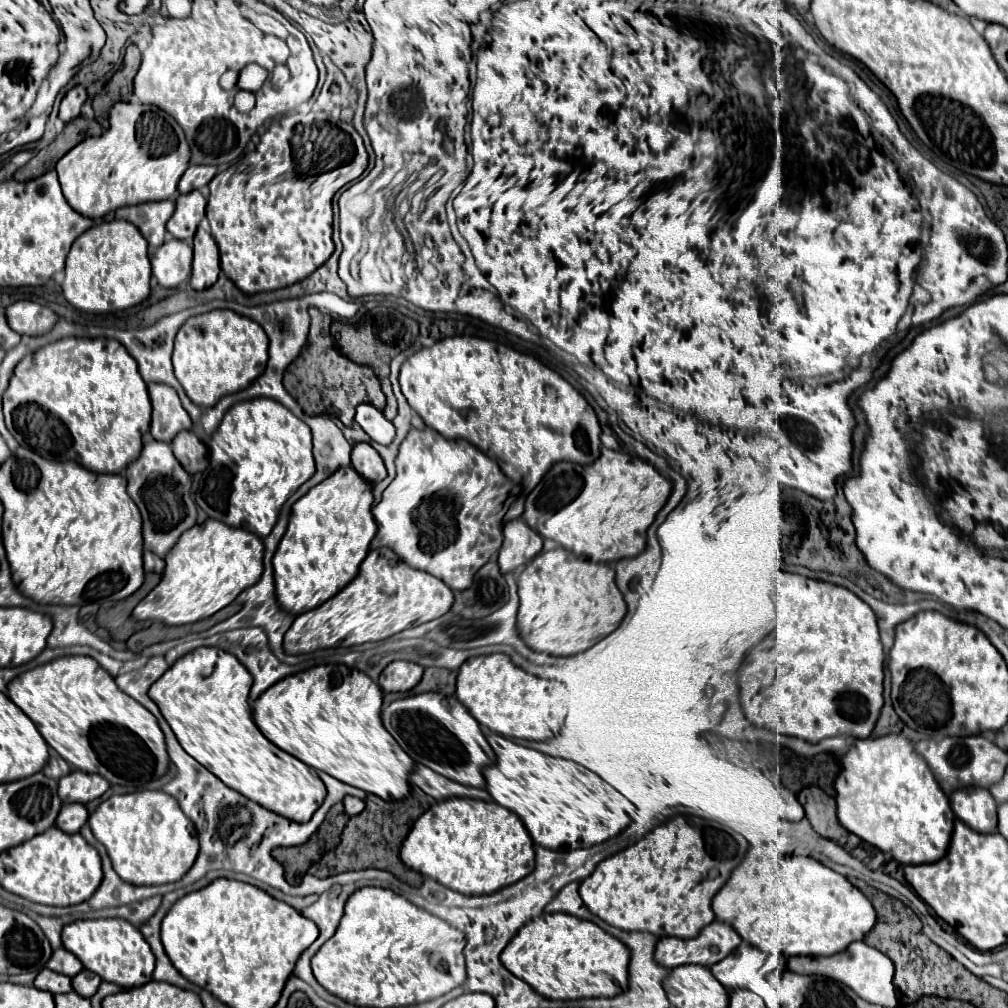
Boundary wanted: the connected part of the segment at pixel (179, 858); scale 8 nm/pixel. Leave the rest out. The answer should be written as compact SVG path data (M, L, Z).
M136 791L126 795L112 795L88 819L94 837L106 847L114 871L132 885L164 885L184 877L198 855L198 833L194 823L182 813L178 801L162 791Z

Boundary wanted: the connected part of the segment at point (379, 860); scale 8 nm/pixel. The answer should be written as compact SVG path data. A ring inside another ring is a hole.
M420 787L416 789L412 789L412 795L410 795L410 807L408 807L408 799L402 799L402 801L384 801L384 799L380 799L380 797L376 797L376 795L368 795L368 799L366 799L366 809L360 813L360 815L356 815L356 817L350 817L350 821L348 821L348 825L346 825L346 829L344 829L344 833L342 833L342 841L340 841L340 845L336 847L336 851L334 851L334 855L331 855L330 859L323 859L319 861L319 873L318 876L320 878L329 877L332 875L336 875L345 871L352 871L352 869L368 869L368 867L376 867L376 869L384 869L384 871L390 871L392 875L396 875L400 881L404 881L404 883L408 883L408 885L412 885L412 887L420 887L422 885L422 875L420 873L416 873L416 871L410 871L402 861L400 861L400 845L402 845L402 841L406 839L406 835L408 835L408 809L410 809L410 829L412 829L412 825L414 825L414 821L428 809L428 807L432 807L436 801L430 797L430 795L424 795L424 791L420 791Z

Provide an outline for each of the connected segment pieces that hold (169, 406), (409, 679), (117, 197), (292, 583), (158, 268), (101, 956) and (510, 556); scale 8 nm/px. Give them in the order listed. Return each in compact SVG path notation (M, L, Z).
M162 383L148 385L150 401L152 401L152 423L150 433L154 439L172 441L180 431L190 429L192 421L184 407L180 405L178 393Z
M392 661L380 675L380 687L388 693L404 693L416 687L422 679L424 667L412 661Z
M116 103L110 111L110 129L108 133L100 137L90 137L82 143L78 143L74 149L70 149L56 165L58 179L62 185L62 193L66 201L74 207L74 211L82 213L84 217L102 217L108 211L114 211L118 207L136 205L144 201L160 201L170 199L176 193L178 181L188 167L190 159L190 147L184 137L184 131L180 125L164 111L160 111L154 105L142 105L142 103Z
M340 467L340 469L338 469L336 473L332 473L328 479L324 479L324 481L318 483L314 489L310 489L308 495L304 495L300 501L296 501L296 505L294 505L294 509L292 509L294 517L290 517L288 531L286 531L286 535L282 537L282 541L280 541L280 545L278 545L278 551L276 551L274 559L272 559L272 563L274 563L274 575L276 575L276 577L274 577L274 581L276 581L276 597L278 597L278 603L280 603L286 611L290 611L292 615L300 615L302 611L316 609L316 607L320 607L320 603L326 603L328 599L332 599L332 595L336 595L340 589L344 589L344 587L358 575L360 563L366 559L366 555L368 555L368 551L370 551L370 541L372 541L374 535L376 535L376 521L372 519L372 503L374 503L372 485L370 485L366 479L362 479L352 467Z
M168 239L152 255L152 273L162 287L176 289L190 277L192 271L192 247L180 239Z
M124 919L74 921L64 927L62 945L72 951L88 971L100 975L104 981L112 981L120 987L140 987L152 981L154 953L144 941L144 935Z
M522 519L508 521L504 525L504 543L498 553L502 573L512 573L520 565L526 565L542 551L544 539L532 531Z

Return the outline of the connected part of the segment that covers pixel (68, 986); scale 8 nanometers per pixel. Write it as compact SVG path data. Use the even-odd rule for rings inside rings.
M42 969L38 973L38 977L34 979L34 987L42 989L42 991L50 991L50 993L68 993L72 991L72 981L70 977L62 975L62 973L56 973L56 971L50 971L50 969Z

